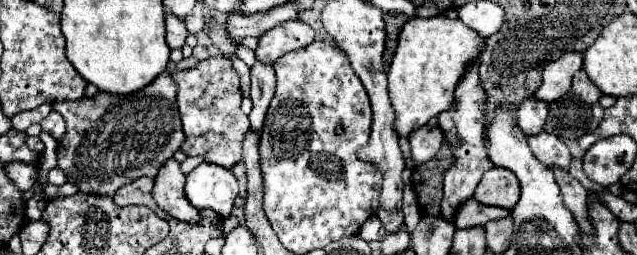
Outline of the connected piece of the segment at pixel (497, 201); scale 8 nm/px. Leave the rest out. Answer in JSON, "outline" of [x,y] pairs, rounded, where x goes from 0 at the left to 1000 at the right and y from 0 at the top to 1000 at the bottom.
{"outline":[[[774,655],[765,678],[758,678],[743,773],[758,804],[805,820],[815,788],[815,710],[799,663]]]}

